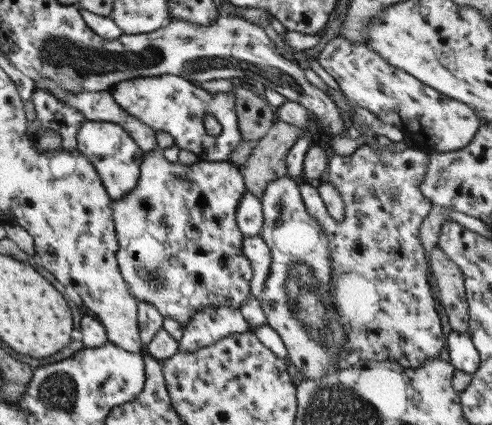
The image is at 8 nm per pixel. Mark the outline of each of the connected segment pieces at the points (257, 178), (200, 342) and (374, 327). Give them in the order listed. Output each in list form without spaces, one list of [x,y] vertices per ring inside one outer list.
[[[281,121],[274,123],[270,131],[254,146],[248,160],[240,167],[245,189],[261,199],[268,183],[286,177],[287,154],[300,135],[304,133],[297,127]]]
[[[218,305],[200,307],[190,319],[190,324],[183,327],[183,335],[178,341],[178,350],[196,351],[234,333],[251,330],[241,309]]]
[[[377,140],[372,145],[362,145],[352,155],[334,155],[329,160],[327,172],[329,183],[336,187],[344,201],[345,215],[342,221],[330,216],[316,183],[302,181],[299,185],[306,211],[318,220],[328,235],[333,261],[332,297],[346,331],[346,344],[342,344],[344,348],[342,352],[338,352],[340,358],[357,350],[362,363],[390,361],[401,364],[404,368],[418,368],[426,359],[438,358],[442,348],[446,346],[447,340],[442,332],[436,300],[430,283],[426,280],[431,269],[428,268],[427,254],[420,239],[420,226],[433,205],[418,188],[428,169],[428,157],[424,151],[411,147],[394,152],[380,145]]]

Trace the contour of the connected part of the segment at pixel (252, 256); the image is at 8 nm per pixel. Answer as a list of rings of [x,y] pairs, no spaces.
[[[258,234],[256,236],[244,237],[242,239],[242,252],[244,257],[252,266],[252,277],[250,277],[251,294],[261,300],[264,281],[270,273],[271,254],[265,240]]]

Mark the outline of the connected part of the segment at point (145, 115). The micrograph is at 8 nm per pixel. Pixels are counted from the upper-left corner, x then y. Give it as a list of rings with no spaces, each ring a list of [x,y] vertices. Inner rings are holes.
[[[173,74],[128,78],[112,85],[109,90],[120,108],[140,120],[142,124],[148,124],[154,132],[166,131],[172,135],[180,150],[194,152],[200,161],[228,161],[230,154],[240,148],[243,142],[233,91],[212,94],[188,79]],[[206,114],[212,114],[221,125],[222,131],[219,136],[211,135],[205,130],[203,117]]]

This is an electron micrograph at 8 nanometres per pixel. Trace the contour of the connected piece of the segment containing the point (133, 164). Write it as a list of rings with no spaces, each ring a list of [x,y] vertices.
[[[88,123],[80,126],[76,140],[78,142],[77,149],[94,163],[111,199],[120,200],[130,190],[134,190],[140,176],[144,152],[129,132],[115,123]]]

